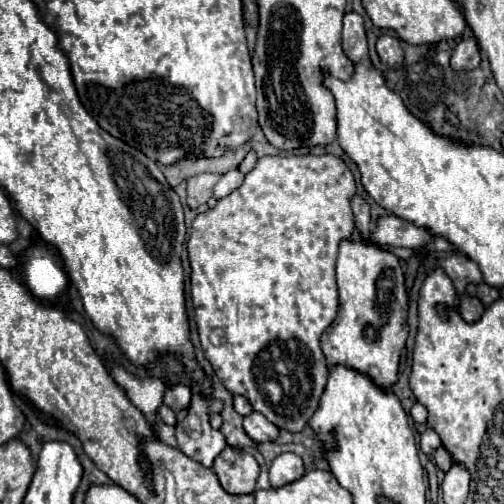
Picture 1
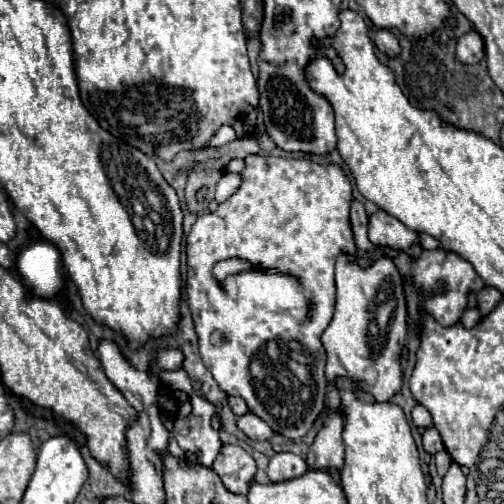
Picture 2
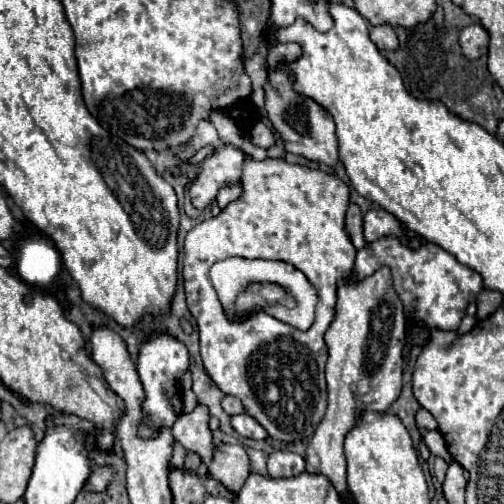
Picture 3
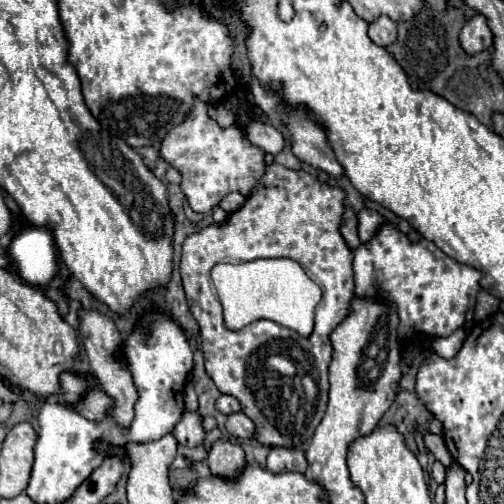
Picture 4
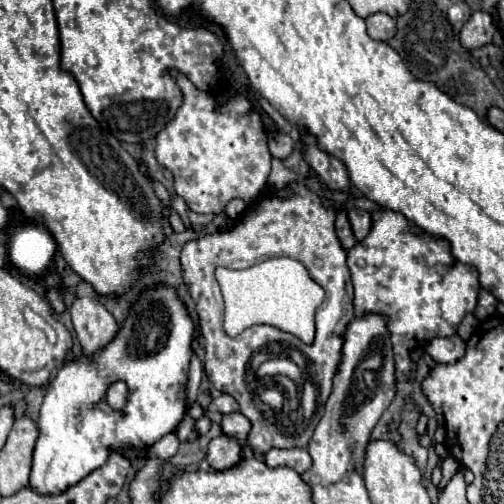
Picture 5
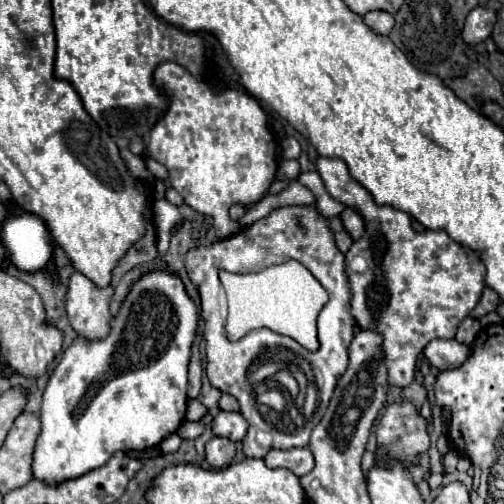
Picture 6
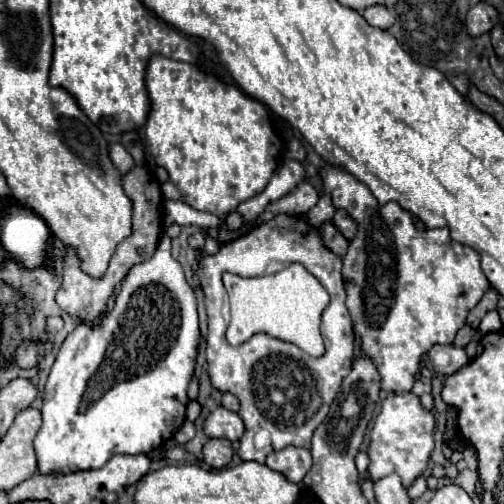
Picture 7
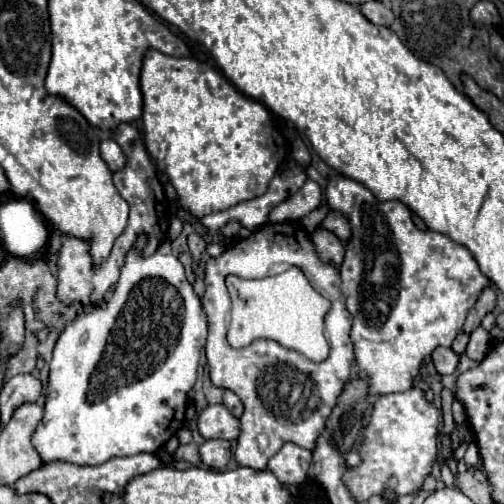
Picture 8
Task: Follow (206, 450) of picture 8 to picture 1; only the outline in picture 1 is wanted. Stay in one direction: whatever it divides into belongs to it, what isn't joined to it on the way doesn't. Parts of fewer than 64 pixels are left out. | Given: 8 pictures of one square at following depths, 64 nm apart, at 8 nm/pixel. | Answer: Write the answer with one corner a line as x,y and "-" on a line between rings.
226,446
214,460
212,470
216,472
222,488
230,494
252,494
260,466
252,454
242,448

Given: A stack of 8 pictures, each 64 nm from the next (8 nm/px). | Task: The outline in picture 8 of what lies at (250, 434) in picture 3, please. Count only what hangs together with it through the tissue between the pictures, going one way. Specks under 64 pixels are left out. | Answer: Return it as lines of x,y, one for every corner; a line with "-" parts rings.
212,404
206,406
200,412
200,418
196,422
198,432
204,440
210,438
222,438
222,440
236,440
240,434
240,422
234,418
224,404

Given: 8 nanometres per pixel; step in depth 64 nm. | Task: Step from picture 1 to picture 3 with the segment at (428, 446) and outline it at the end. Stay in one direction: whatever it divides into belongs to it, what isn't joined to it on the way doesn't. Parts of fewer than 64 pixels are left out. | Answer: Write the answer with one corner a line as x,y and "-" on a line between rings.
436,430
428,432
428,434
424,436
424,442
426,442
426,446
430,448
432,454
436,454
436,456
443,458
448,465
452,463
453,458
448,452
446,444
444,444
444,440
442,440
442,436
440,436
440,432
436,432

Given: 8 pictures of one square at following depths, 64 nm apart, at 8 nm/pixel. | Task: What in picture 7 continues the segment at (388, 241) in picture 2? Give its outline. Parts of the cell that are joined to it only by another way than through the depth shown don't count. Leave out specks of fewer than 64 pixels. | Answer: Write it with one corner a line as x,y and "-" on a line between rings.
336,210
330,222
332,222
340,232
342,232
344,238
352,240
352,238
356,236
356,222
354,222
354,220
344,212
344,210

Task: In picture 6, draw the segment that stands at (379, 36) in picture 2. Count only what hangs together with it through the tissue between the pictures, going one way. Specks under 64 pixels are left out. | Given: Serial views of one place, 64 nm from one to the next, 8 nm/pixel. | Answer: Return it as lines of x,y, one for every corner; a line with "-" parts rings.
372,10
372,12
366,12
364,16
364,22
374,30
374,32
380,32
380,34
390,34
392,30
392,24
394,24
394,16
388,14
388,12
382,12
382,10

